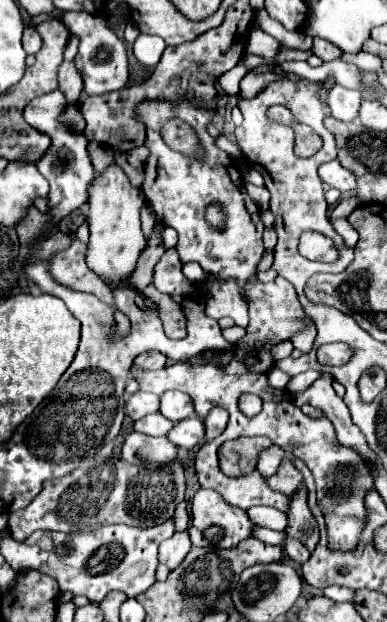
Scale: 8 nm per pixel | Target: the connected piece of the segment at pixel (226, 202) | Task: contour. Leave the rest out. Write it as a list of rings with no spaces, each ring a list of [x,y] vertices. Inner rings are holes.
[[[156,99],[156,102],[140,102],[140,106],[136,106],[136,114],[148,130],[144,144],[150,150],[150,156],[146,160],[146,178],[142,184],[142,192],[146,200],[152,204],[154,214],[162,220],[162,224],[178,230],[176,250],[180,254],[182,264],[198,262],[202,268],[208,270],[208,274],[214,274],[218,278],[236,278],[242,288],[248,280],[256,278],[256,266],[264,254],[264,224],[260,220],[260,210],[256,202],[246,194],[246,190],[240,190],[244,186],[240,170],[236,170],[236,162],[226,152],[218,150],[214,146],[214,138],[206,132],[208,124],[214,118],[214,112],[208,112],[202,106],[194,106],[190,102]],[[173,117],[186,120],[190,126],[194,126],[204,148],[202,158],[188,158],[172,150],[162,140],[161,127]],[[212,204],[218,204],[226,218],[222,230],[206,222],[206,208]]]

